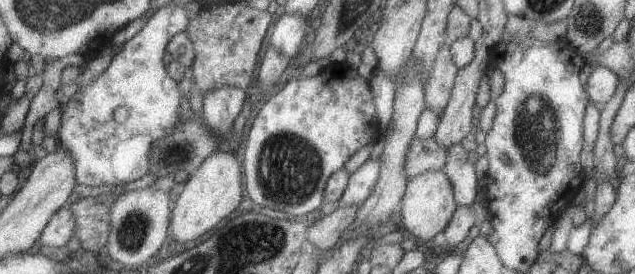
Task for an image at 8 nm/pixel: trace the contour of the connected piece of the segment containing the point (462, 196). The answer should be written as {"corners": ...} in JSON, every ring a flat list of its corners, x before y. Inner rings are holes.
{"corners":[[460,144,452,145,447,150,448,159,442,171,447,173,452,183,455,202,460,205,472,205,478,193,478,180,474,164,468,161,468,152]]}

